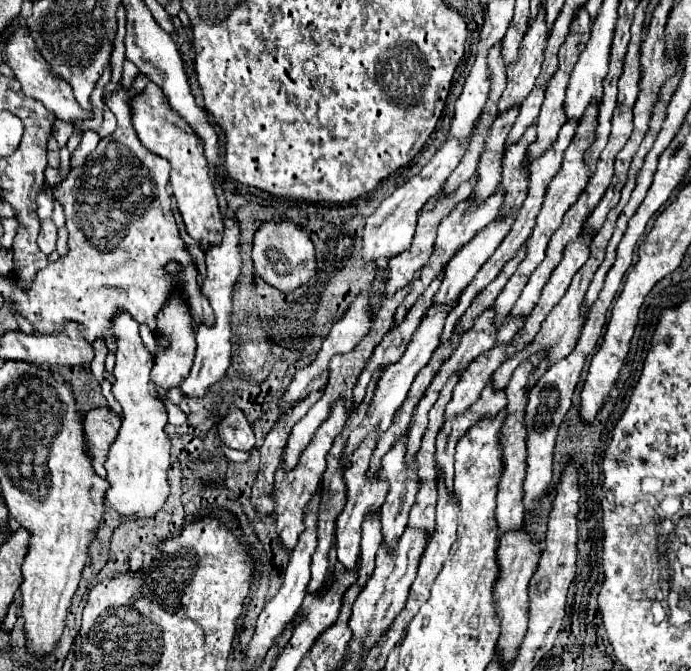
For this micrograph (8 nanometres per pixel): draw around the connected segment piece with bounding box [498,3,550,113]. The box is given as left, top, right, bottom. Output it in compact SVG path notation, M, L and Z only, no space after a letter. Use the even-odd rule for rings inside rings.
M540 3L538 15L532 21L532 25L520 45L518 61L514 65L510 65L510 69L508 69L508 87L504 89L504 95L500 97L500 103L498 103L500 113L512 105L522 103L528 97L528 93L532 91L536 77L542 69L548 35L550 35L550 29L546 25L546 15L544 15L542 3Z

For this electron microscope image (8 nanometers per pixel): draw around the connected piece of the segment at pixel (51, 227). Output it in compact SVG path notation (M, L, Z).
M44 219L40 237L38 237L38 243L44 255L50 255L56 249L56 235L58 235L58 227L52 223L52 219Z

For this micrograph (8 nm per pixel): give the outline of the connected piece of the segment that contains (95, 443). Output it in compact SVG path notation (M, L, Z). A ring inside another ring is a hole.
M108 407L92 409L86 413L84 429L86 429L86 443L88 443L88 453L92 457L94 471L100 477L106 477L106 469L104 469L106 453L108 453L110 445L114 443L114 437L118 435L120 415Z

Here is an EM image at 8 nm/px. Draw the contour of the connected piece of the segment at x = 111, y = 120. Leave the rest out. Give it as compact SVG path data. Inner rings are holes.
M104 107L104 123L96 129L96 133L100 135L100 139L104 139L104 137L108 137L114 129L116 129L116 117L114 117L114 113L112 113L108 107Z

